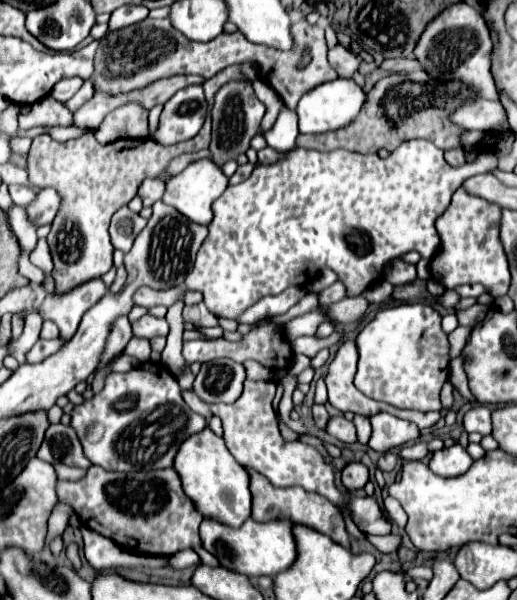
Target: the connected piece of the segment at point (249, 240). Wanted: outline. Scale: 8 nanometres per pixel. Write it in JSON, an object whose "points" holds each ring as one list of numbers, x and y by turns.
{"points":[[408,140,404,144,400,144,396,150,392,150,386,158,380,158,378,154,358,154,358,152,348,152,348,150,334,150,334,152,314,152,314,150,304,150,304,148,296,148,292,152,288,152,288,156,276,164,270,166,256,166,252,176,248,180,244,180,242,184,236,186,228,186,224,190,224,194,220,198,216,198,212,202,212,212,214,218,208,224,208,236,204,240,204,244,198,250,196,256,196,264,192,268,192,272,186,278,186,288,190,290,200,290,204,294,204,304,210,308,210,312,224,316,224,318,236,318,236,314,244,312,248,306,252,306,256,300,260,300,262,296,268,294,280,294,282,290,286,290,288,286,304,286,310,284,316,276,316,272,320,272,322,268,330,268,338,274,338,280,346,286,346,296,358,296,362,294,366,288,370,288,372,284,376,284,380,280,380,276,384,274,384,268,390,260,394,260,396,256,400,256,402,252,410,252,416,250,420,252,424,258,434,256,438,246,440,246,440,236,436,232,436,218,448,208,452,194,458,190,458,186,474,176,474,174,484,174,496,168,496,154,494,152,480,152,478,158,474,162,466,162,462,166,450,166,444,160,444,152,440,148,436,148,432,142,426,140]]}

